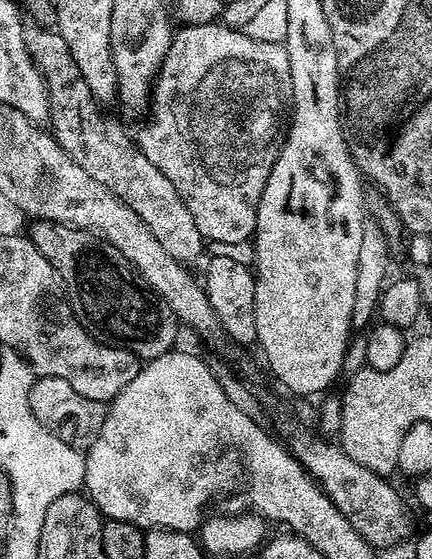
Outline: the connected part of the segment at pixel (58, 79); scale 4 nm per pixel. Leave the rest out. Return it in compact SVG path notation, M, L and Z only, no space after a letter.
M32 31L27 35L27 42L31 46L43 44L39 52L37 48L37 60L53 101L50 114L50 119L55 120L53 136L77 165L97 182L101 182L102 186L107 186L117 199L129 206L147 224L154 238L165 246L166 253L171 254L176 262L195 270L199 267L202 269L208 263L209 256L205 251L203 235L189 206L181 198L173 182L169 182L169 178L165 178L165 174L161 174L161 170L157 170L157 166L149 162L149 158L141 154L126 156L123 153L122 136L106 128L105 120L99 113L100 105L86 85L85 78L79 72L71 53L67 51L62 37L57 32L51 32Z

